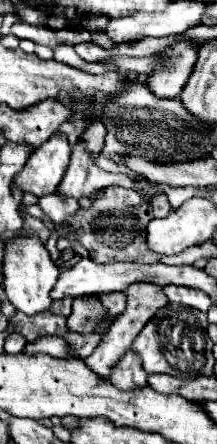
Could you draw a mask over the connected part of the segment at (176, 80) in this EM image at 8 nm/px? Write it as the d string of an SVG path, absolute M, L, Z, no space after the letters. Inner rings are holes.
M178 40L168 46L164 52L172 56L172 64L168 64L168 68L160 68L160 72L152 72L152 76L146 76L144 84L148 84L148 90L154 96L178 98L196 64L198 48L200 44L196 40Z

